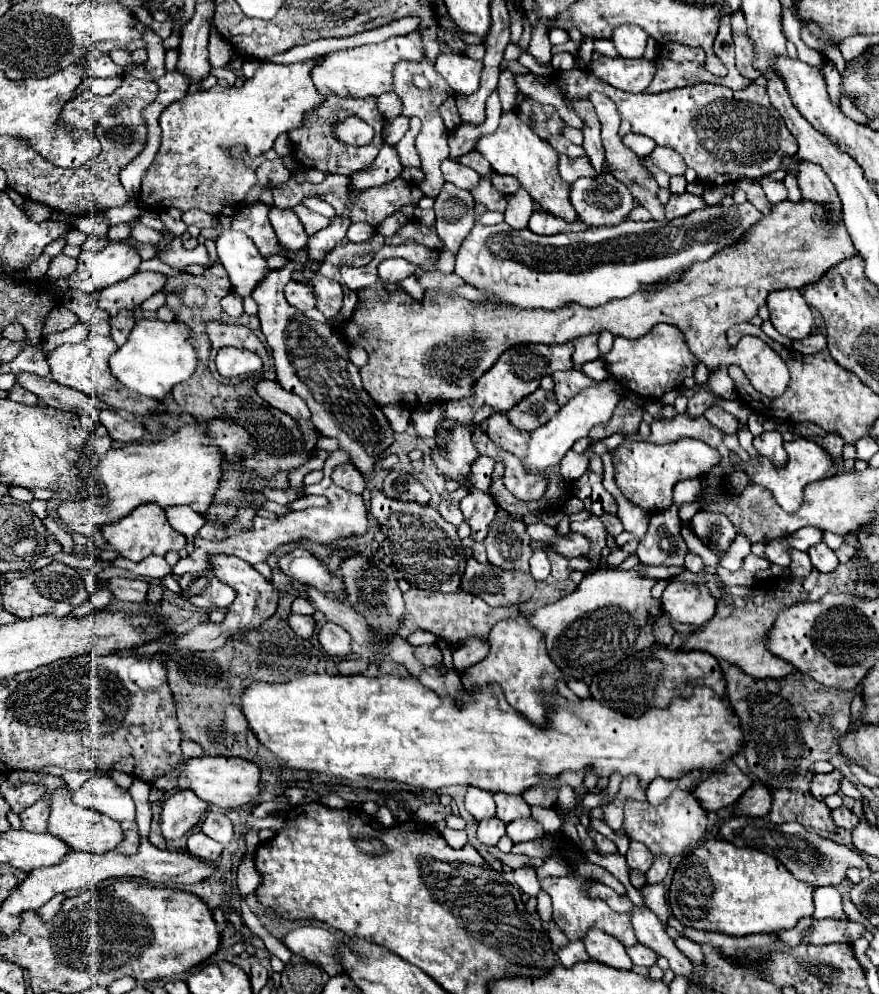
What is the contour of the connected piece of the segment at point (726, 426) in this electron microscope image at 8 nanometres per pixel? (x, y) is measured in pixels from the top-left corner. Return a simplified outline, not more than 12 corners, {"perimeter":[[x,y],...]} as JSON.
{"perimeter":[[716,404],[704,416],[725,434],[734,434],[739,422]]}

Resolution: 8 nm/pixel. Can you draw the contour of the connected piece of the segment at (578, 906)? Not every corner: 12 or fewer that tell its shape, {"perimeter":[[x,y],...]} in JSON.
{"perimeter":[[578,874],[540,880],[552,920],[570,940],[596,928],[624,946],[638,940],[630,914],[590,898]]}

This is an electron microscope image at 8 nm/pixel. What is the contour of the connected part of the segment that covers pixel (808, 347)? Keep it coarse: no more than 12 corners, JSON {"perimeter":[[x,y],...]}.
{"perimeter":[[810,334],[794,342],[792,348],[802,354],[826,348],[822,334]]}

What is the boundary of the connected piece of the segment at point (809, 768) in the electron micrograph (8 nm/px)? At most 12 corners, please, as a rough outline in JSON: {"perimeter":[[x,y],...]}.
{"perimeter":[[720,666],[770,822],[840,832],[810,794],[862,688]]}

